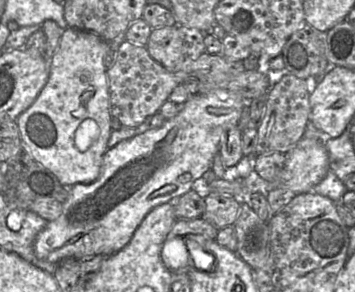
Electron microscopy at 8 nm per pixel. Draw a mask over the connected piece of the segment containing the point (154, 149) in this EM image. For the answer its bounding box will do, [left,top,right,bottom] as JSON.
[34,89,245,263]

